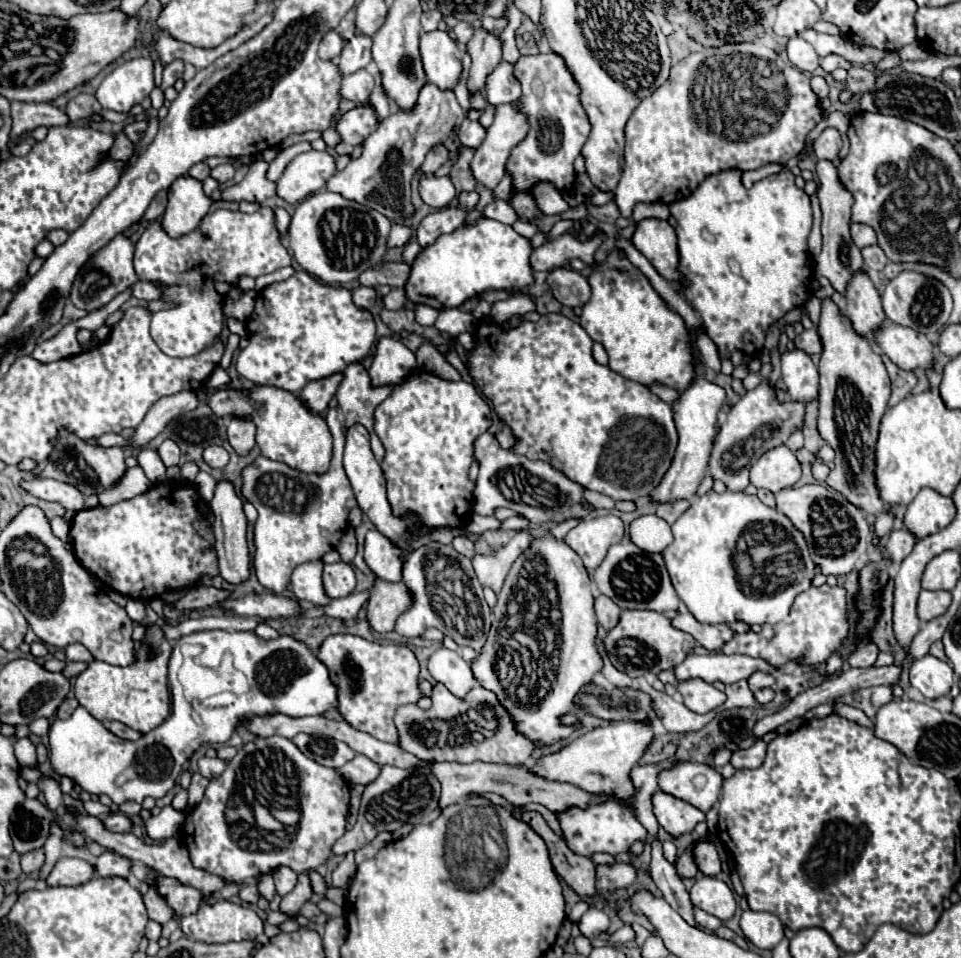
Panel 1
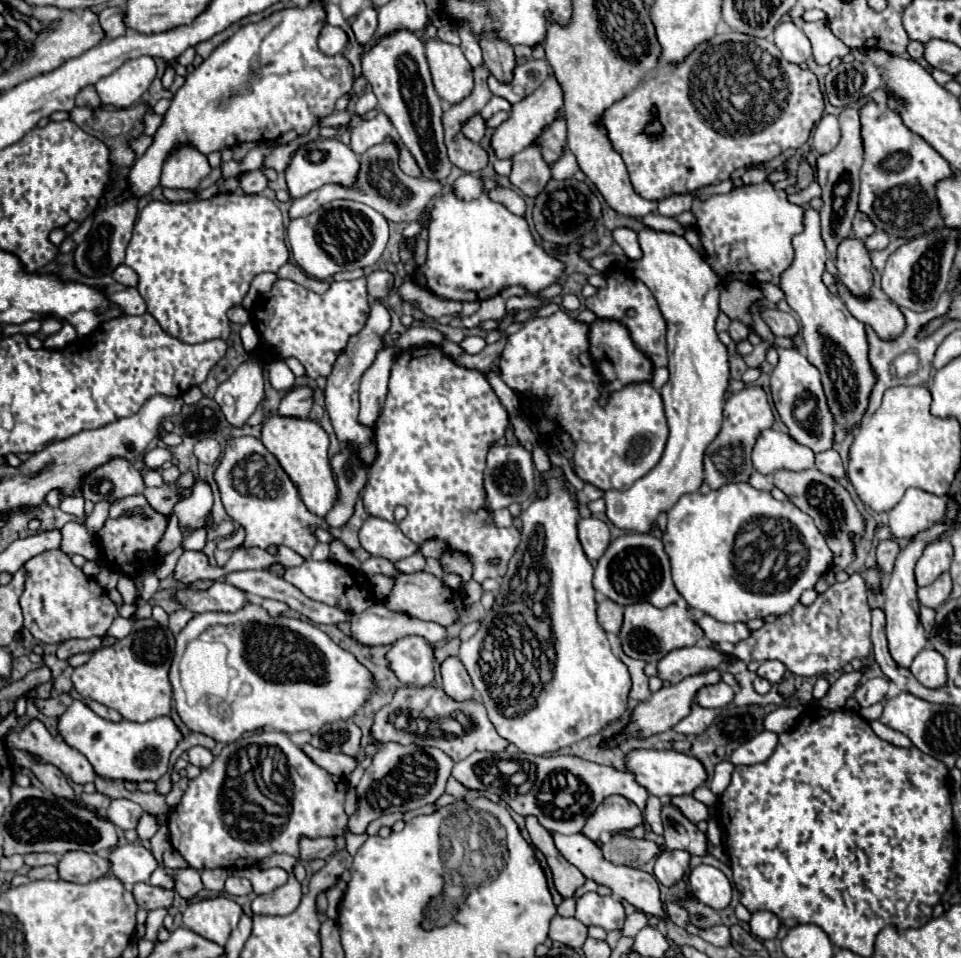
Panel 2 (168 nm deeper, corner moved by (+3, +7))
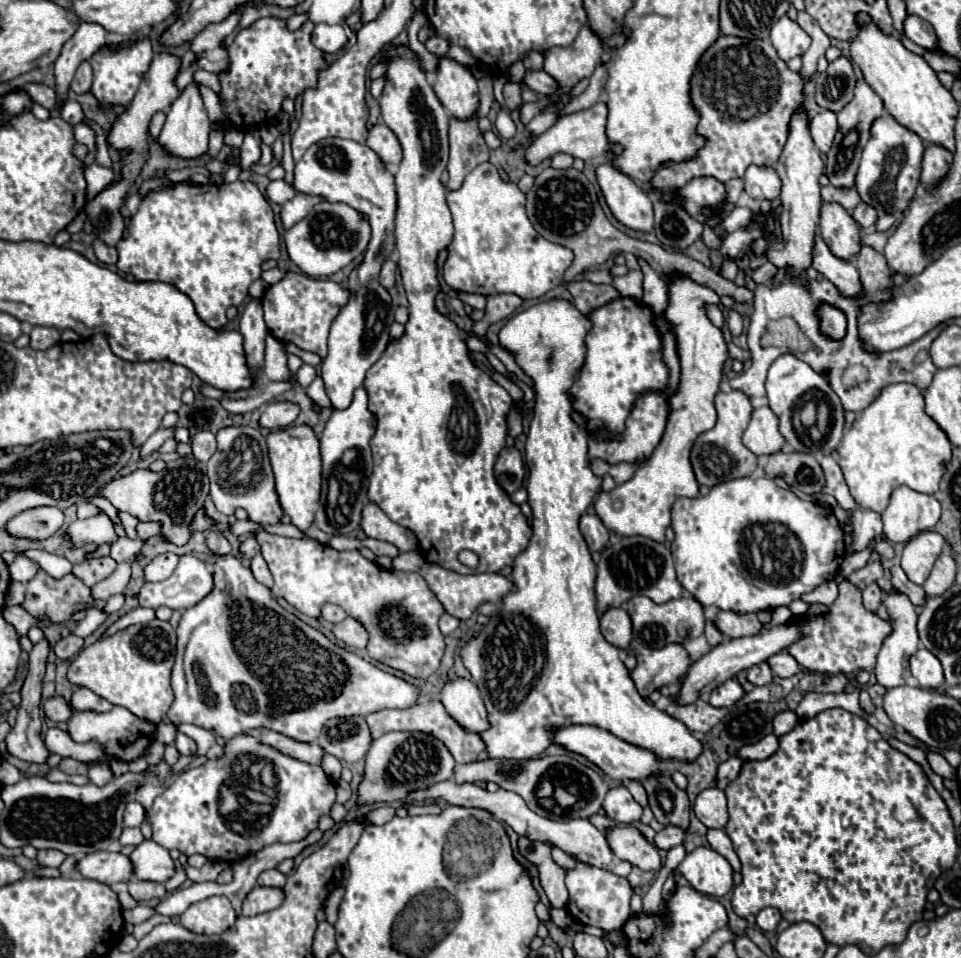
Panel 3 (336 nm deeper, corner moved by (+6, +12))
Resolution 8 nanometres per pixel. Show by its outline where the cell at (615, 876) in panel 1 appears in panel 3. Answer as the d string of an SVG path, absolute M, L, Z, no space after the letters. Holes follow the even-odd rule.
M667 826L665 830L657 832L657 836L655 836L657 848L663 848L663 850L669 850L669 848L681 844L683 840L685 840L685 830L681 830L679 826Z

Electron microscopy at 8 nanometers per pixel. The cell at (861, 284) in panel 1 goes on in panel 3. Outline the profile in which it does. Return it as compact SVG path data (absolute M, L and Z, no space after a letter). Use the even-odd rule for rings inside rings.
M823 202L819 212L819 232L831 252L839 258L853 258L861 248L857 222L841 204Z

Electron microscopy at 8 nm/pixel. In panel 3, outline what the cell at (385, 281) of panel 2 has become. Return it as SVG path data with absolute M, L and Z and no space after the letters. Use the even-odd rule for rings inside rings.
M389 258L389 260L383 264L381 276L379 276L379 280L381 280L381 284L383 284L385 288L393 288L393 284L395 284L395 272L397 272L397 262Z

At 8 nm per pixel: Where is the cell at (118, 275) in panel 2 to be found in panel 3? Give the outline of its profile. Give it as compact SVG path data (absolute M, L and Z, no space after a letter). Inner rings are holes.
M95 238L93 240L93 250L95 250L95 256L101 262L105 262L105 264L117 264L117 250L113 246L107 246L105 242Z

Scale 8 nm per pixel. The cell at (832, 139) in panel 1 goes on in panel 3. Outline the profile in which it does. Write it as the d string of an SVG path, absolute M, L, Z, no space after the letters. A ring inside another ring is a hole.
M821 110L815 118L811 118L811 136L813 136L815 146L823 154L829 152L829 148L833 144L833 138L835 138L835 132L837 132L837 116L835 116L835 112Z

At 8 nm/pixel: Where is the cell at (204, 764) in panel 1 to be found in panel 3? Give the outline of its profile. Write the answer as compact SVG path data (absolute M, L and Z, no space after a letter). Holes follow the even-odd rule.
M177 734L177 738L175 738L175 746L177 746L179 754L193 754L193 752L197 752L195 742L193 742L189 736L185 736L185 734Z

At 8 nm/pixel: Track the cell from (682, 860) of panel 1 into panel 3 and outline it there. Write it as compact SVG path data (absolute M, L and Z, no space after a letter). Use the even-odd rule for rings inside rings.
M613 826L603 830L611 852L621 858L631 862L633 866L641 870L651 870L659 872L661 868L661 858L657 848L647 842L647 838L641 838L641 832L635 826Z

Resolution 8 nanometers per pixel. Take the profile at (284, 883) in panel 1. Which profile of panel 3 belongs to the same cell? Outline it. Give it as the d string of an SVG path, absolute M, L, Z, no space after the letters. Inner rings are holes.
M265 870L259 874L257 878L257 884L259 886L273 886L273 888L283 888L285 884L285 876L279 872L279 870Z

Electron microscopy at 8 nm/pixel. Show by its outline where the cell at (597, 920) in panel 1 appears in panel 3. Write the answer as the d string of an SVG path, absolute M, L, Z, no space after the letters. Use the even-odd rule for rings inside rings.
M575 860L575 868L567 870L565 884L569 888L569 902L567 902L567 912L571 914L573 922L585 926L597 926L601 930L619 930L625 920L629 918L629 902L633 896L633 888L627 882L627 878L617 876L609 870L589 866L585 862Z

